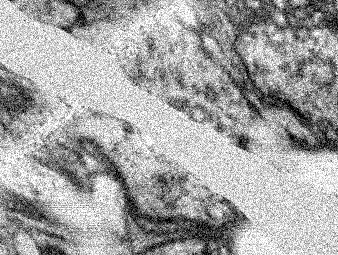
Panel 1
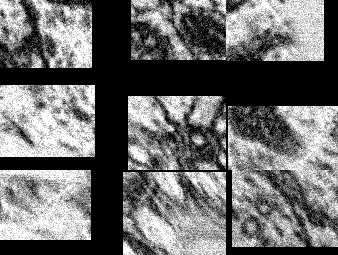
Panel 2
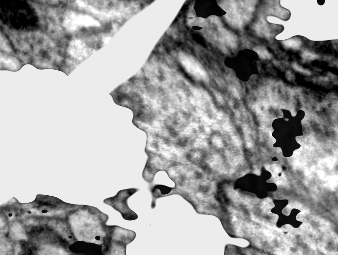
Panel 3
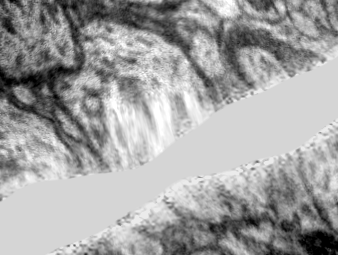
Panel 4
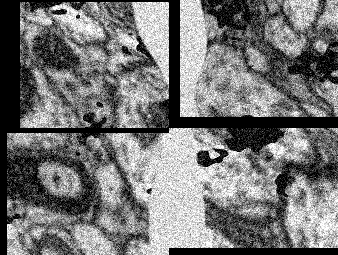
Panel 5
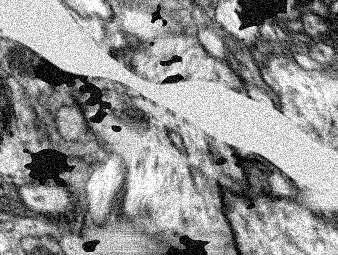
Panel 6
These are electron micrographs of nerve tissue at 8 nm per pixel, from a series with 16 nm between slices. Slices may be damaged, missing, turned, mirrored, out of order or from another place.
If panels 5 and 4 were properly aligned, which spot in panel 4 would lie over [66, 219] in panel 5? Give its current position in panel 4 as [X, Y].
[249, 26]

